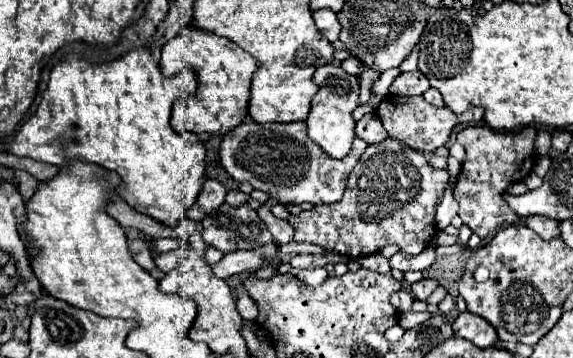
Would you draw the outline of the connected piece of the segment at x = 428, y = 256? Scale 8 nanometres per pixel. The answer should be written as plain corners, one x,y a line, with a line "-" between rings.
430,245
420,255
408,255
408,253
392,255
390,257
390,267
398,269
402,273
406,273
406,271
424,271
434,263
434,259
436,259
436,253
434,253
434,247

